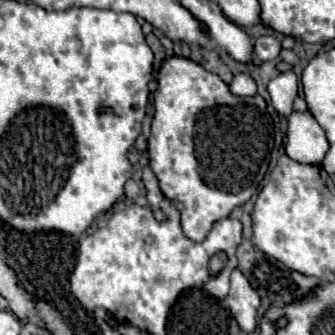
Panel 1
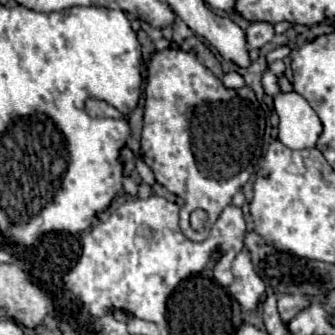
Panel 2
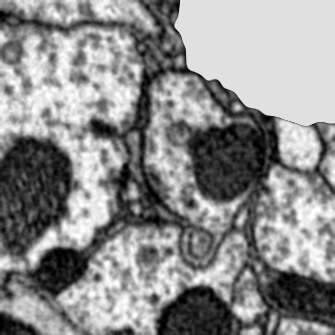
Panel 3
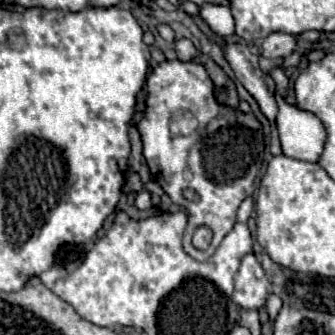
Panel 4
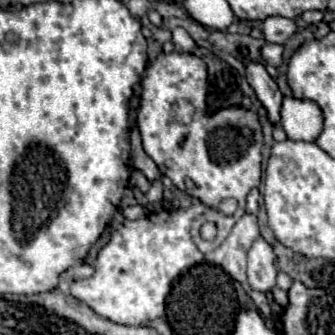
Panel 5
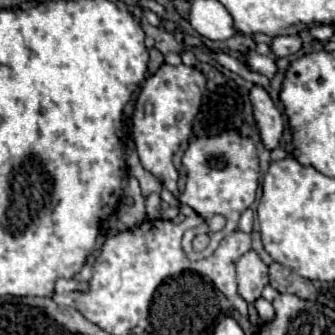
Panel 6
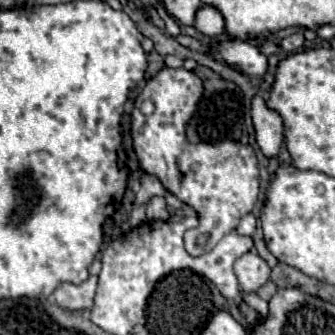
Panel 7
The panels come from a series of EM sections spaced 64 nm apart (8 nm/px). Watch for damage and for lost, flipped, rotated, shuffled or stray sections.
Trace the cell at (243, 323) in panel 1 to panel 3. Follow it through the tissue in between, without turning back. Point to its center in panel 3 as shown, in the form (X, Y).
(247, 305)

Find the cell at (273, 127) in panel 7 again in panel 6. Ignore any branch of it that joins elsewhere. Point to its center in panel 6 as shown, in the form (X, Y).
(270, 119)

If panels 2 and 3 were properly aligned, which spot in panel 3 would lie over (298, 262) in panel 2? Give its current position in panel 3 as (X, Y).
(300, 284)

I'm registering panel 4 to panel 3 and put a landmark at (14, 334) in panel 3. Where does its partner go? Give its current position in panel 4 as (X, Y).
(17, 322)

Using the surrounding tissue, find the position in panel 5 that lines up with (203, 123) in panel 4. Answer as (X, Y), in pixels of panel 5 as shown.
(205, 112)

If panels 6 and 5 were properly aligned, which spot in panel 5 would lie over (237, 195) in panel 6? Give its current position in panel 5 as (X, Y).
(243, 181)

